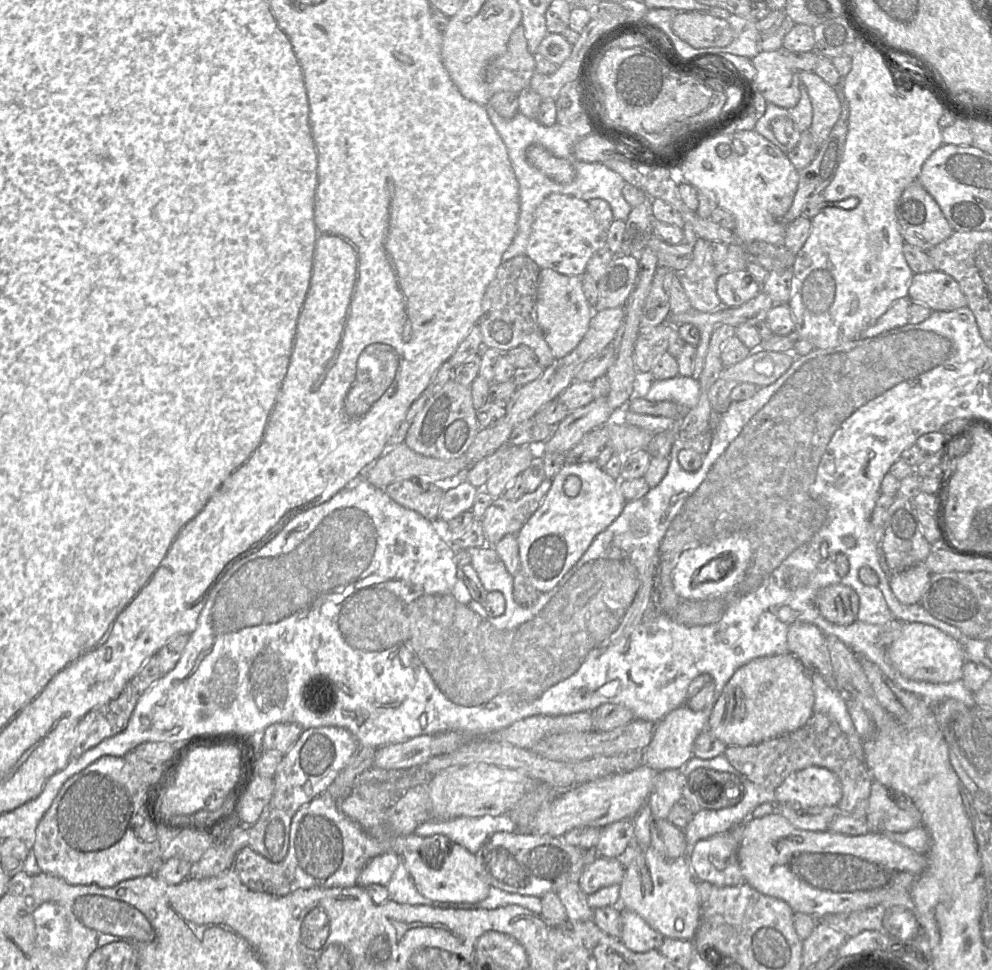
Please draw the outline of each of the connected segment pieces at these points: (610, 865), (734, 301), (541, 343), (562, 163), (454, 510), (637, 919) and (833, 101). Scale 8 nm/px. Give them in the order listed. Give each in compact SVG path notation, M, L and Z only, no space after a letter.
M597 857L585 866L578 880L585 895L600 888L620 884L625 876L626 867L616 858Z
M746 270L730 272L718 277L716 291L723 307L740 307L756 297L762 285Z
M519 255L502 262L494 279L489 283L482 300L482 314L477 322L482 334L482 347L494 348L502 353L520 345L530 347L537 363L543 368L554 361L537 322L537 284L540 268L527 255Z
M532 144L526 150L530 165L560 184L569 184L575 178L575 170L569 161L558 158L539 144Z
M467 481L444 492L438 519L448 522L465 511L471 511L478 489Z
M620 908L621 942L631 951L642 953L659 949L664 937L650 927L646 921L635 912Z
M800 71L799 79L806 87L811 100L813 117L809 130L819 148L841 114L842 106L838 89L830 86L814 71Z

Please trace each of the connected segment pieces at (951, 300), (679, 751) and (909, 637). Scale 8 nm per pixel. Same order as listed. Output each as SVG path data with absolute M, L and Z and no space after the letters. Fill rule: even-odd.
M939 270L914 274L908 298L913 303L925 305L932 312L951 312L967 307L967 299L957 281Z
M713 692L705 707L699 711L693 711L684 704L666 715L656 725L652 741L644 751L644 764L656 772L668 769L680 769L692 758L693 744L696 738L707 728L708 720L714 704L719 696Z
M920 622L904 623L899 637L886 648L887 659L904 677L931 683L948 683L962 679L966 662L961 644L941 630Z

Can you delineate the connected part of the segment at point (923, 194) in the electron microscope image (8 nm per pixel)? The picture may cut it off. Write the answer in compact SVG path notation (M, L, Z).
M918 180L904 189L895 214L904 243L924 251L943 242L954 232L935 199Z

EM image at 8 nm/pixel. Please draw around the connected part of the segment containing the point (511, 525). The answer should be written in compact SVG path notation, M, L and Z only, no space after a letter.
M545 478L534 492L525 493L516 501L493 499L481 518L486 546L494 546L508 534L517 534L538 509L550 487L551 479Z

